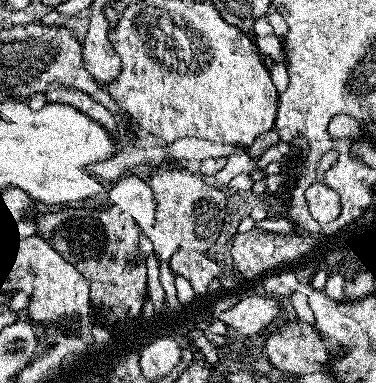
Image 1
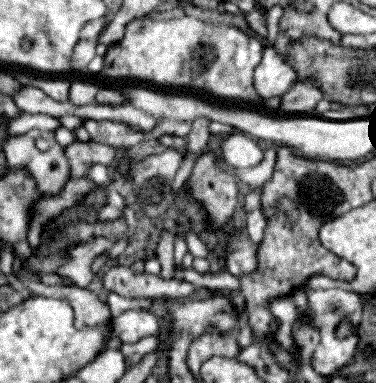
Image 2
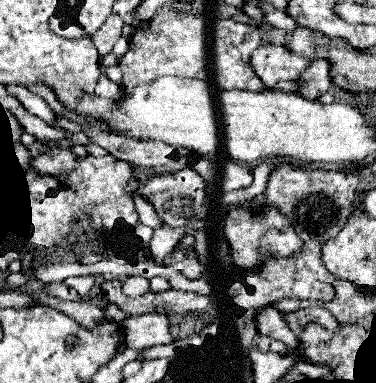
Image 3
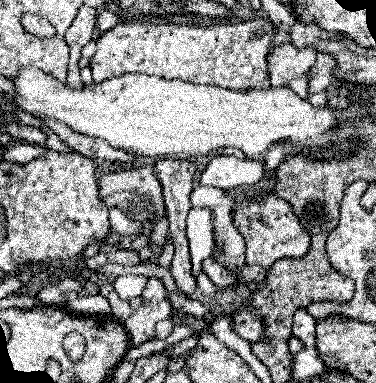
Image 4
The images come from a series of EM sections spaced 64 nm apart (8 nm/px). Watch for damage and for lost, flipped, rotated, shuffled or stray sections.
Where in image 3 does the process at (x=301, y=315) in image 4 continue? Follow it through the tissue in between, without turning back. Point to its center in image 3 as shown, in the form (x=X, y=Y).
(x=270, y=321)

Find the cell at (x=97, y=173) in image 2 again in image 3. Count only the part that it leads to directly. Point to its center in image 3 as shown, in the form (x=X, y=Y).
(x=146, y=216)

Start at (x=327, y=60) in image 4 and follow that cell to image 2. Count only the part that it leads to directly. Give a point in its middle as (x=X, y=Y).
(x=303, y=96)

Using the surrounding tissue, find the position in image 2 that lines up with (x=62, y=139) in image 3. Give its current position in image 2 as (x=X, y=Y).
(x=36, y=121)

